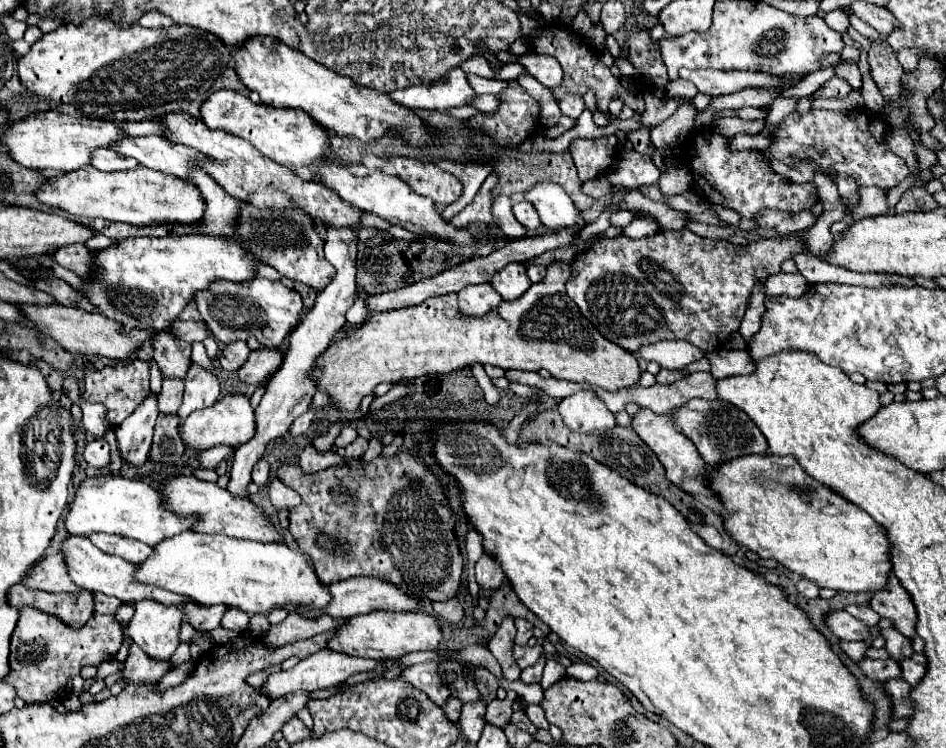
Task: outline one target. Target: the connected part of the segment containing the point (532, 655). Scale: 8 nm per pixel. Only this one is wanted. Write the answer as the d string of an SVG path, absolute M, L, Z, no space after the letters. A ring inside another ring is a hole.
M514 645L512 647L512 653L514 653L514 659L521 670L534 665L540 657L542 657L542 647L536 645L536 647L520 647L520 645Z

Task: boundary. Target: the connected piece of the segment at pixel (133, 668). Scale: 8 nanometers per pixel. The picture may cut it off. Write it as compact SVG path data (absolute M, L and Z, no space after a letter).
M132 643L124 665L126 683L158 683L172 667L172 661L152 659L136 643Z

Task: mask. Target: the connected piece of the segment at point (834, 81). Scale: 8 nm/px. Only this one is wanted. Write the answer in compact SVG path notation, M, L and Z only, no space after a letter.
M832 77L830 81L826 81L816 93L814 97L846 97L852 91L852 87L840 79L840 77Z

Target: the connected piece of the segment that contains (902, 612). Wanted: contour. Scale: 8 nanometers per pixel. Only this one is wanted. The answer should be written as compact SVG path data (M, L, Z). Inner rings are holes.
M890 573L890 579L882 591L876 591L870 599L870 607L886 619L892 619L896 629L912 639L916 635L914 631L914 605L910 603L910 595L902 591L902 585L898 583L898 577Z

